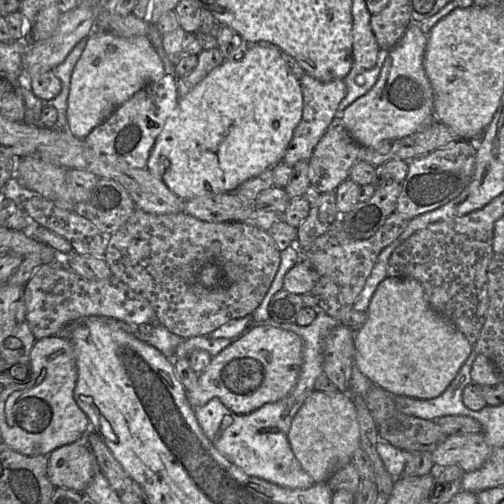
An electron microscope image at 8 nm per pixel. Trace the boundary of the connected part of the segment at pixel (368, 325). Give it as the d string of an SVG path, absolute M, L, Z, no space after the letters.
M386 277L371 298L365 323L354 333L354 364L374 385L392 394L427 400L445 391L468 358L472 346L449 319L431 308L419 281Z

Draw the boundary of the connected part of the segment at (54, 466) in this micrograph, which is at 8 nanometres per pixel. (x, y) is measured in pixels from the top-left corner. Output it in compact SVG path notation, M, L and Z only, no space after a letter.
M86 437L61 446L48 456L48 477L57 488L84 493L96 470L96 457Z

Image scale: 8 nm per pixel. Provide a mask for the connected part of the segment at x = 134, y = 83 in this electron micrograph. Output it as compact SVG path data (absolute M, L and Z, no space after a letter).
M92 31L71 77L67 105L70 132L85 139L136 92L165 74L163 62L149 36L123 38L106 31Z

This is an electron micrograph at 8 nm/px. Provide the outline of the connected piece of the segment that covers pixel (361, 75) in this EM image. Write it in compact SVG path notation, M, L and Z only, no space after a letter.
M379 49L376 65L369 70L354 64L344 78L346 84L346 95L340 102L337 114L343 112L356 99L365 95L377 82L381 68L386 60L390 50Z

